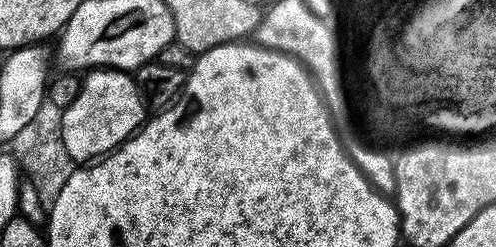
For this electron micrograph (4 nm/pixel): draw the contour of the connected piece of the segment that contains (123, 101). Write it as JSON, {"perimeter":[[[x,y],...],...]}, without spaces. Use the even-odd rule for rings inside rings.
{"perimeter":[[[110,68],[92,69],[81,81],[77,100],[62,112],[61,136],[65,140],[65,152],[69,152],[75,164],[90,163],[119,149],[145,121],[145,107],[134,77]]]}

